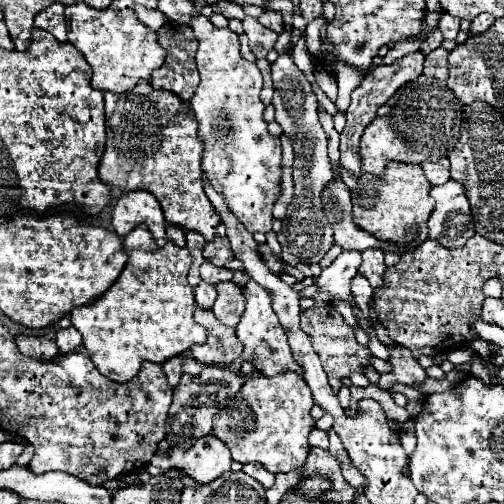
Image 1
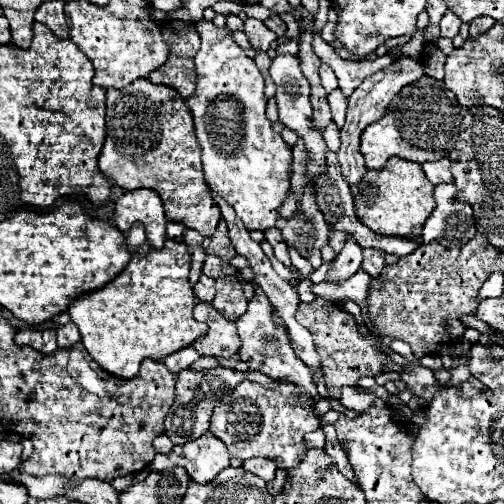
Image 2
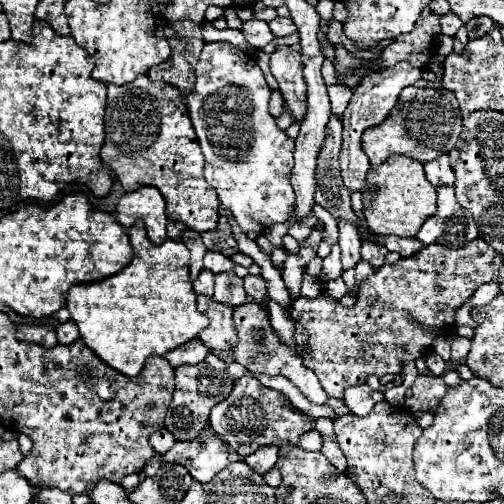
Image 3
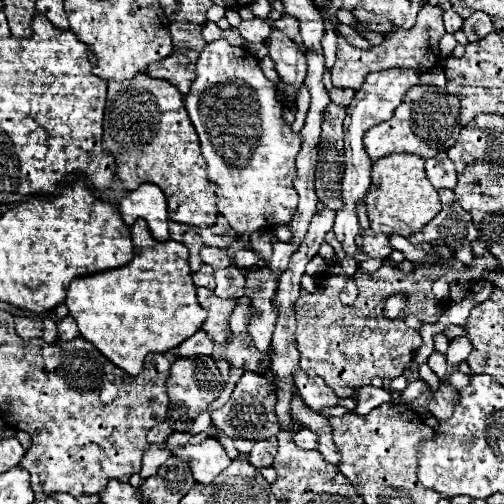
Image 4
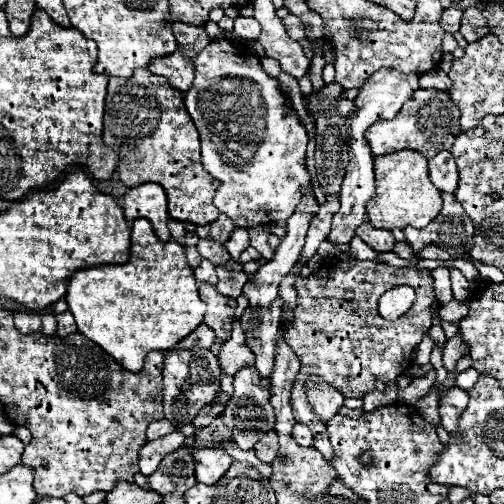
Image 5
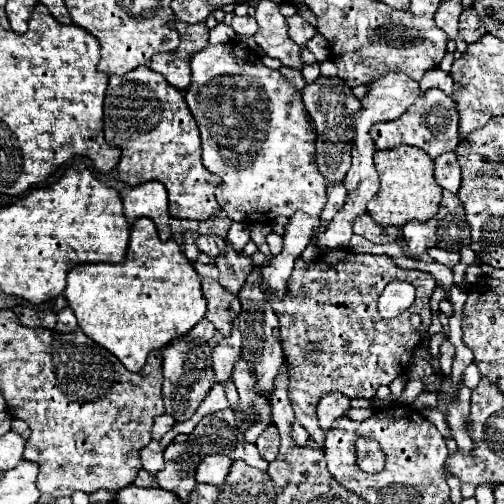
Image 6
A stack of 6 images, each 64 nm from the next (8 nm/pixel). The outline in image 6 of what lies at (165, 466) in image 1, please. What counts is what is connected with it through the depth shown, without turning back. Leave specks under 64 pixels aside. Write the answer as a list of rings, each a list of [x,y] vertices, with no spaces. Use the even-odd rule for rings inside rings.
[[[226,454],[204,456],[196,468],[196,482],[204,484],[222,484],[228,476],[232,460]]]

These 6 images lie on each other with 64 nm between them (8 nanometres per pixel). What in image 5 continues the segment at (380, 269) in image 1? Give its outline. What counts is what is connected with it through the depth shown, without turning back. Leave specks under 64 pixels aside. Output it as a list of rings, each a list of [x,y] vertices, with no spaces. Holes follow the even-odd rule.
[[[364,222],[364,224],[356,230],[356,234],[358,234],[368,246],[372,246],[376,252],[390,252],[390,250],[394,248],[394,244],[396,244],[390,230],[376,230],[376,228],[372,228],[370,222]]]

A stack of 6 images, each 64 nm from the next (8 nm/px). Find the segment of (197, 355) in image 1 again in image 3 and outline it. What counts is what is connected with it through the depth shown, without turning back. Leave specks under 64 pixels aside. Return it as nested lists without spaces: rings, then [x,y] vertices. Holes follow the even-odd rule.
[[[198,296],[196,308],[210,320],[210,326],[200,332],[198,340],[204,342],[210,350],[230,352],[238,340],[236,328],[232,324],[232,308],[226,308],[208,296]]]

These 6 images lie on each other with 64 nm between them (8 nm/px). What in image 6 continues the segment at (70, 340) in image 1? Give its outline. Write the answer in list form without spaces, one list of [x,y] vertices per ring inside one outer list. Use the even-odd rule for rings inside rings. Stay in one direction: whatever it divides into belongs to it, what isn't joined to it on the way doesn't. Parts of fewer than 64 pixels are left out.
[[[66,306],[62,312],[58,312],[58,324],[56,324],[56,330],[68,334],[68,332],[72,332],[72,330],[76,330],[76,328],[78,328],[76,316],[74,316],[74,312]]]

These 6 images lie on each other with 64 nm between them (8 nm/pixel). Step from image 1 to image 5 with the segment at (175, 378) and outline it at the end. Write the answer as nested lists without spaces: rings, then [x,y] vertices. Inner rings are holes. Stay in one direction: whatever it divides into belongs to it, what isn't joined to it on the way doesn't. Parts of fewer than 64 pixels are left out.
[[[200,324],[190,336],[186,336],[184,340],[180,340],[180,348],[184,350],[192,350],[192,348],[210,348],[214,344],[216,336],[214,332],[206,326],[206,324]]]

